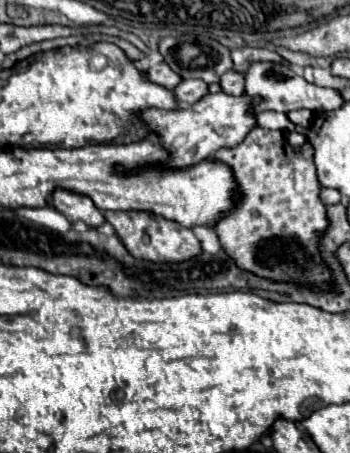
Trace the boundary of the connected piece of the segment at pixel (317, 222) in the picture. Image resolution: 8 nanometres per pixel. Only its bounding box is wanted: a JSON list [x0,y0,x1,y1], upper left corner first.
[212,128,334,292]

